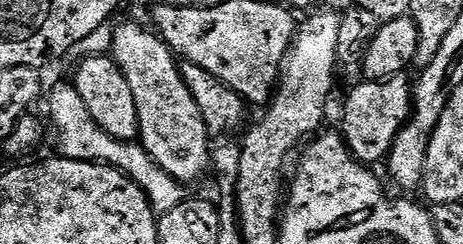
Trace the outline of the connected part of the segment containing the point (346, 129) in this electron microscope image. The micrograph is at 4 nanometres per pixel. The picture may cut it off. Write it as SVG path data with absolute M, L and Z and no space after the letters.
M401 74L390 79L366 79L347 93L346 104L342 107L340 134L359 163L381 164L389 156L400 129L410 119L414 92L411 80L406 78L405 74Z

